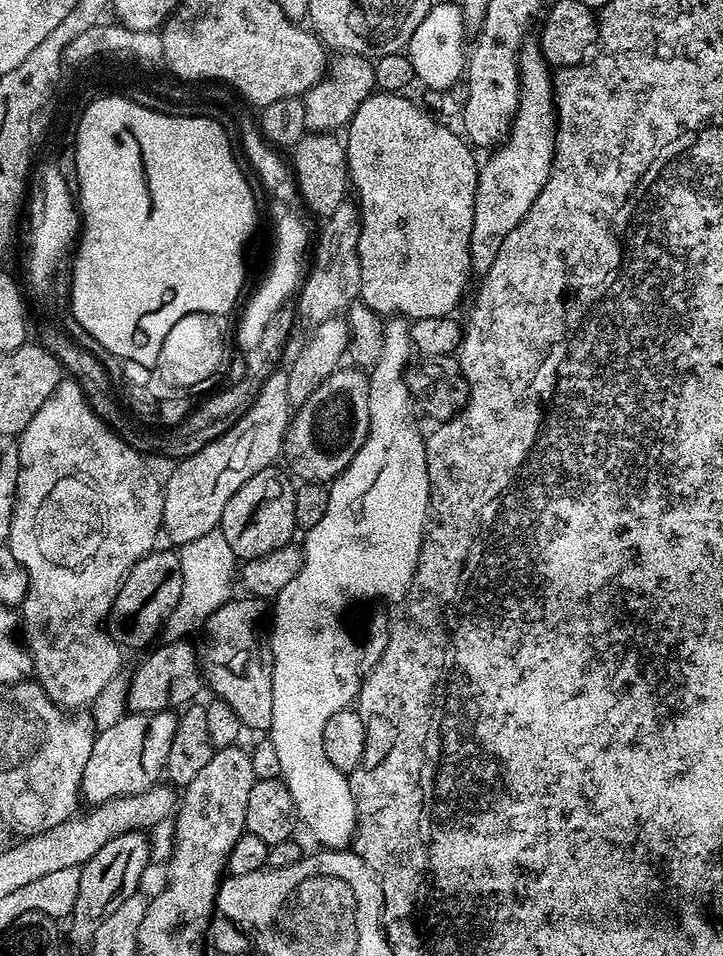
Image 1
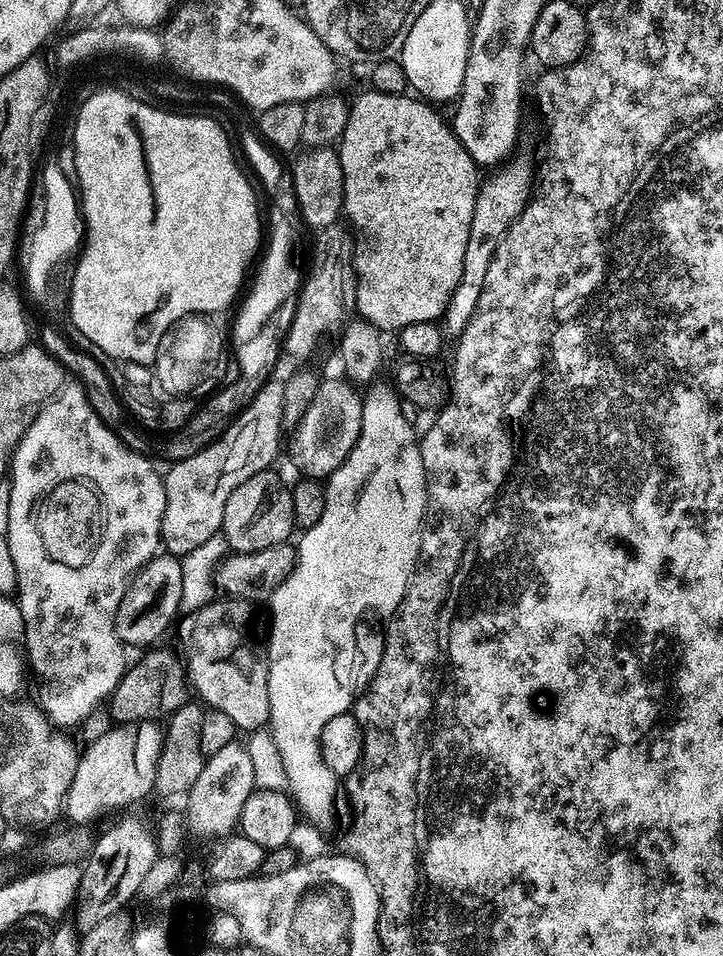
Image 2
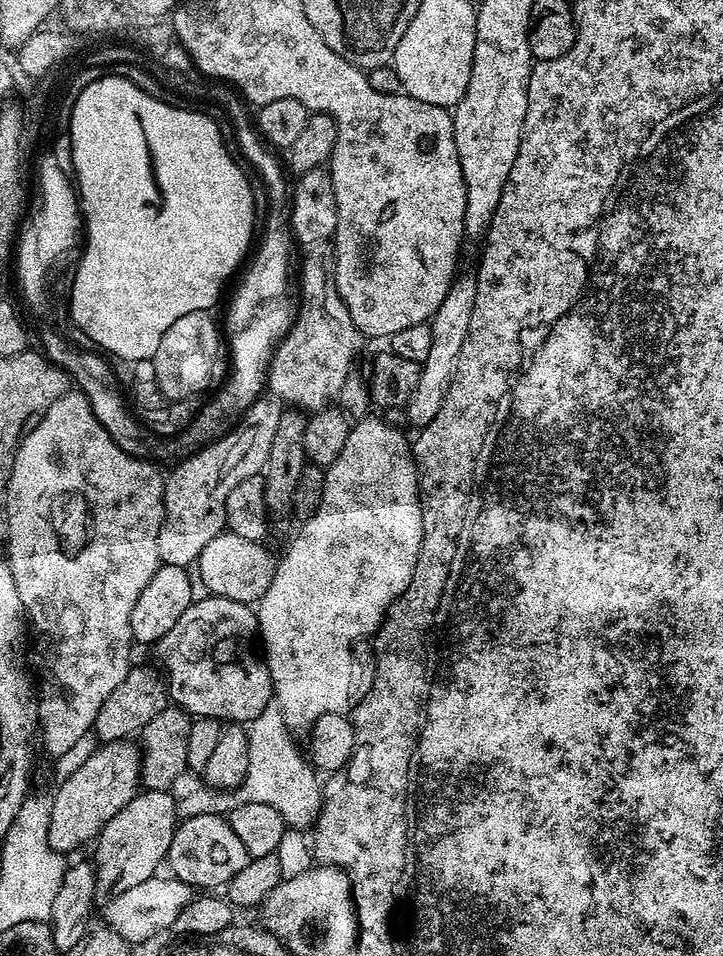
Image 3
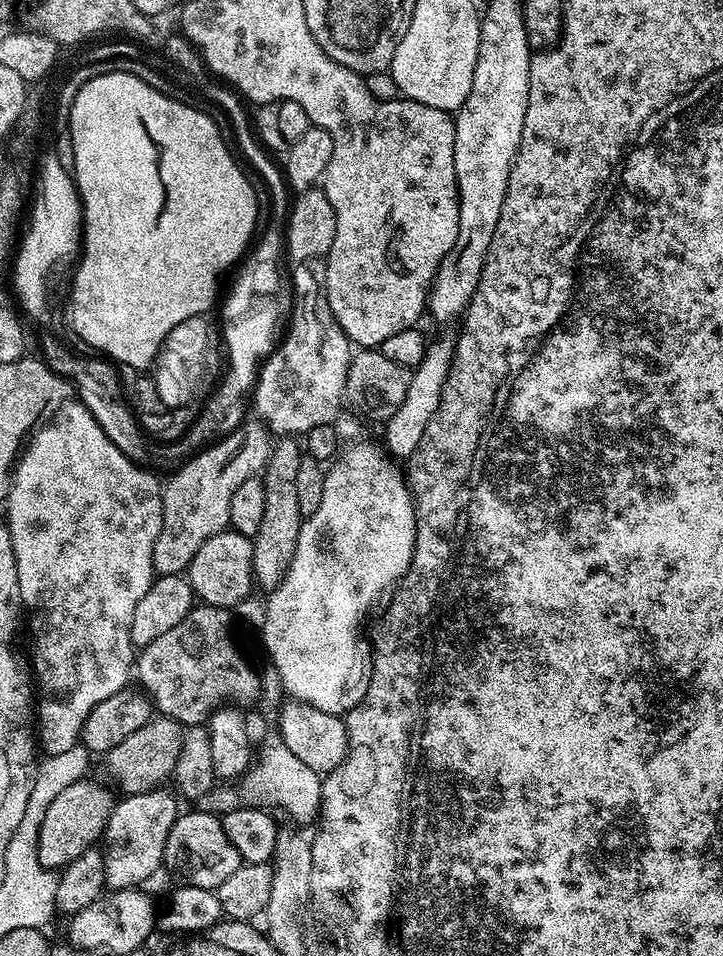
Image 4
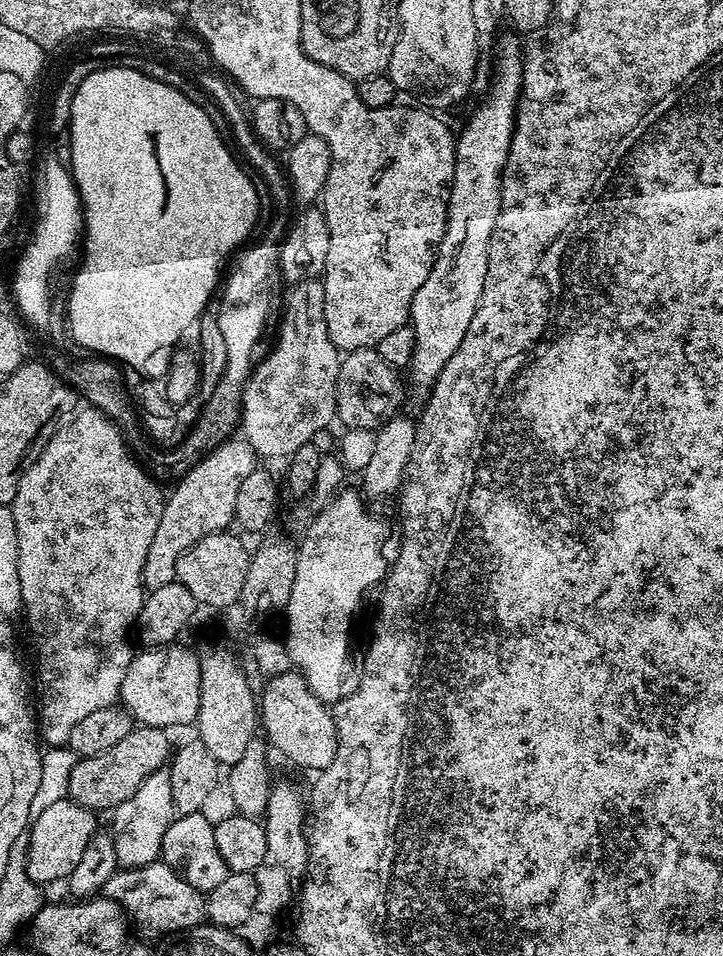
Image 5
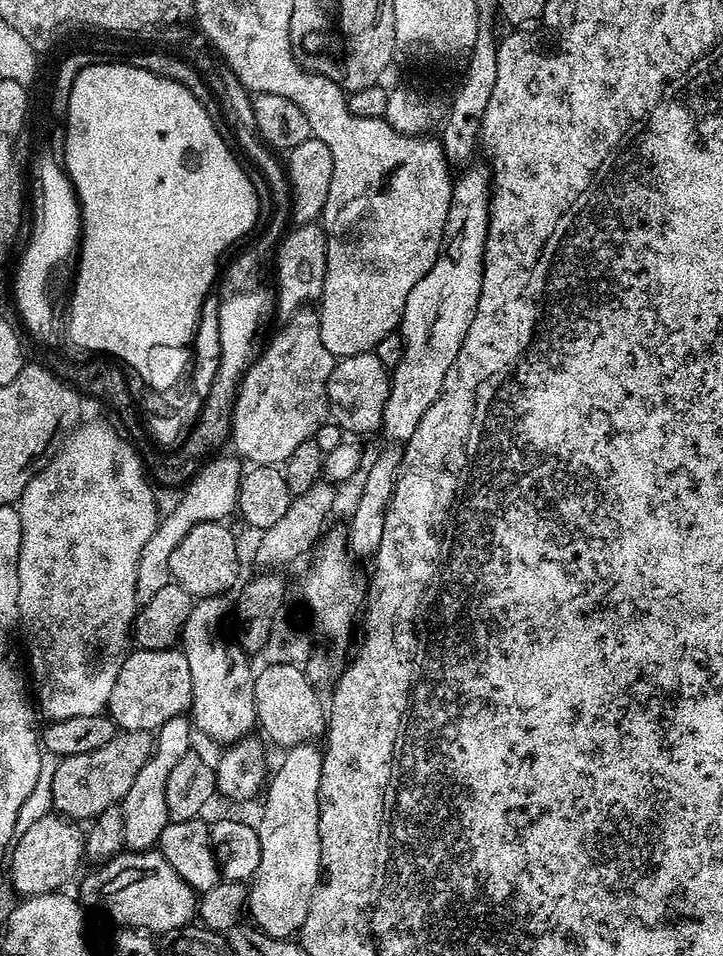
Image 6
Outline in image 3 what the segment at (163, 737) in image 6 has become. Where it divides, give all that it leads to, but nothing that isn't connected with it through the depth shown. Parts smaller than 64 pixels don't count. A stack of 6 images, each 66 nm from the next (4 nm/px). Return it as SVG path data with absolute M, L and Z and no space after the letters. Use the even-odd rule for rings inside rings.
M168 790L141 791L130 802L126 802L126 806L122 806L122 810L118 810L110 822L106 822L94 844L97 901L110 901L124 890L133 889L138 883L157 875L159 868L156 867L165 863L178 823L175 814L177 797L172 794Z

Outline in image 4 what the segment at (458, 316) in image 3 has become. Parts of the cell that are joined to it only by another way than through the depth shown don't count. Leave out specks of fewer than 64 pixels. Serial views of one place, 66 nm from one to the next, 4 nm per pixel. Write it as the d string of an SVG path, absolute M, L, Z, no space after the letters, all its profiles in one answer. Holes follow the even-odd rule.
M450 335L440 336L433 339L428 345L426 354L417 368L411 369L412 377L410 386L407 387L406 398L402 401L402 406L394 411L392 417L386 420L384 425L383 443L387 451L396 458L407 458L414 454L418 442L422 442L422 434L426 434L426 426L430 418L438 410L442 402L442 390L446 386L448 371L452 365L452 356L456 352L455 339Z

